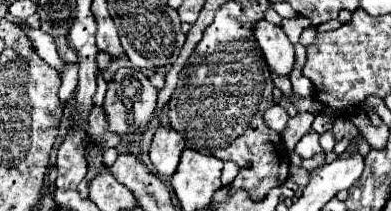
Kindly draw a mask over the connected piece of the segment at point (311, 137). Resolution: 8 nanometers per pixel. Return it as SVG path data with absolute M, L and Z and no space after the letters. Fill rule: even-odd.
M308 131L308 133L298 141L298 145L294 147L294 151L296 151L302 159L310 159L312 155L322 153L322 149L320 149L320 145L318 145L318 133L316 133L316 131Z

